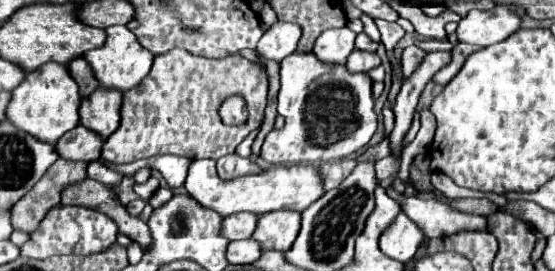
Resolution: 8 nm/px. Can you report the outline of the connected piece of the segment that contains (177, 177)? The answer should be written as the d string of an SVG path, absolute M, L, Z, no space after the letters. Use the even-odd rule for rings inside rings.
M158 154L158 156L152 156L152 158L144 158L144 160L134 161L132 164L122 165L114 164L101 158L98 161L122 174L134 174L140 168L158 170L170 188L180 188L184 184L186 174L188 174L188 166L190 166L188 158L172 156L172 154Z

